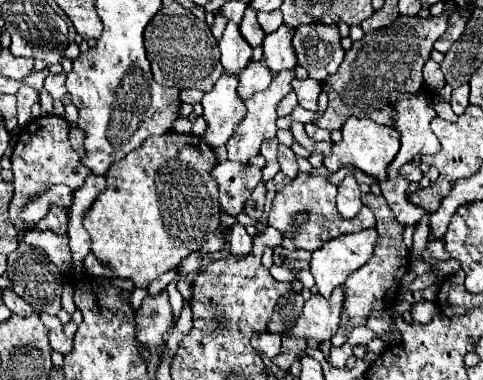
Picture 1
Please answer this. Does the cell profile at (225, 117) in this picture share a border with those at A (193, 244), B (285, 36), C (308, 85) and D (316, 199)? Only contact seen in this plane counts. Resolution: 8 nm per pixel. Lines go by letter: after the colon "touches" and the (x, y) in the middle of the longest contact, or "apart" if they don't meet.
A: touches (207, 143)
B: apart
C: apart
D: apart

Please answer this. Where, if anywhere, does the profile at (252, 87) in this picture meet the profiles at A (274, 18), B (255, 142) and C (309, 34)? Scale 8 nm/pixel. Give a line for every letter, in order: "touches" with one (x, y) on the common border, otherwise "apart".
A: apart
B: touches (261, 90)
C: apart

